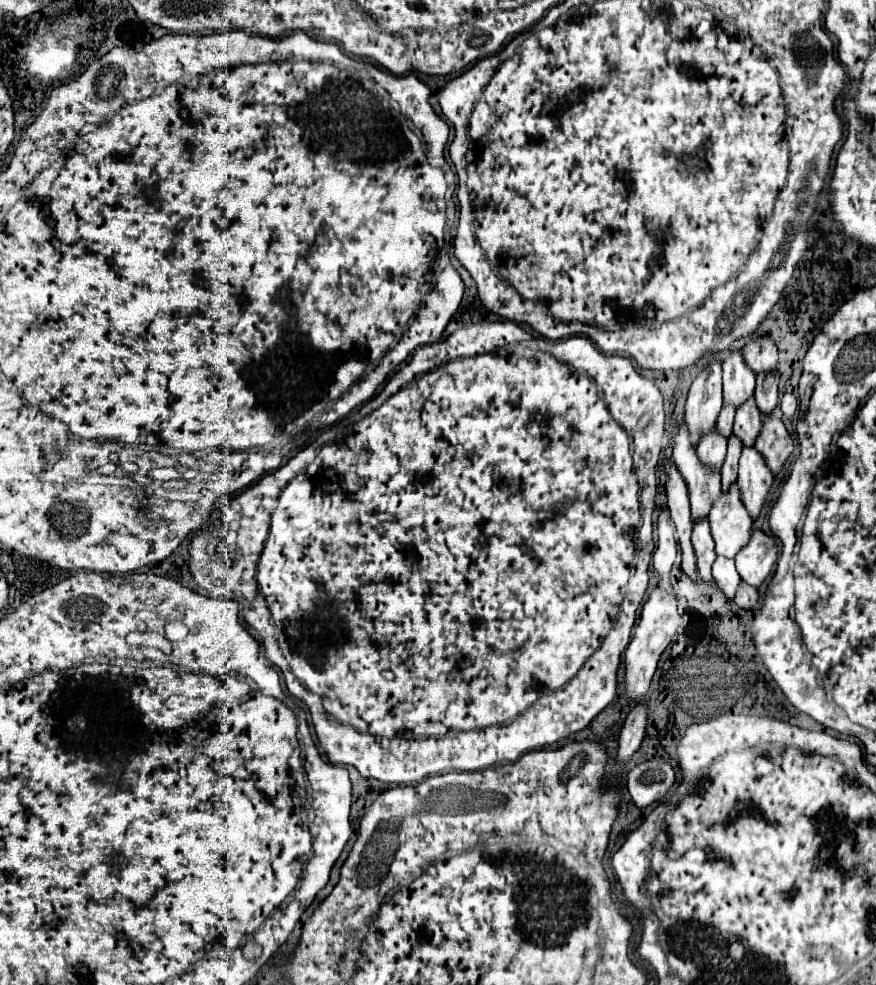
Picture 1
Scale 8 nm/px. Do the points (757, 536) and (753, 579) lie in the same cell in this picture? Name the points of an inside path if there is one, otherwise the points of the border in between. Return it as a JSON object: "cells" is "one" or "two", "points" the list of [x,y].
{"cells":"one","points":[[753,558]]}

